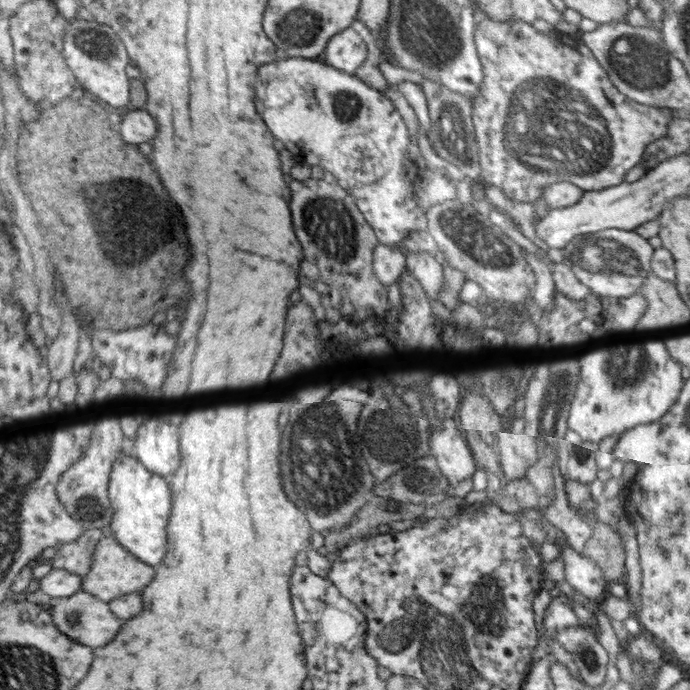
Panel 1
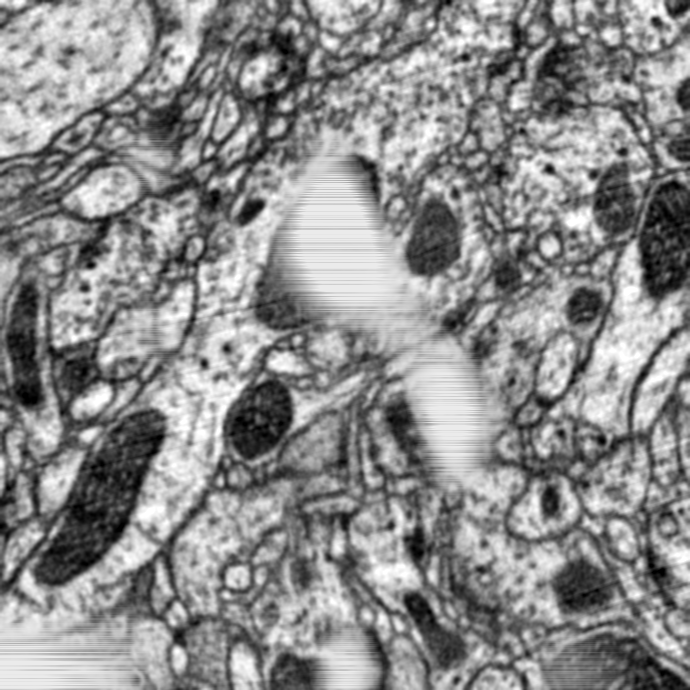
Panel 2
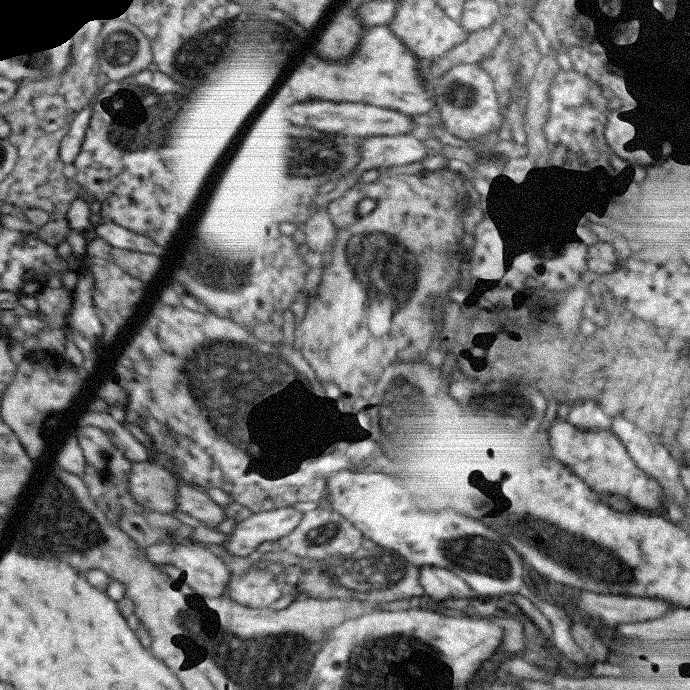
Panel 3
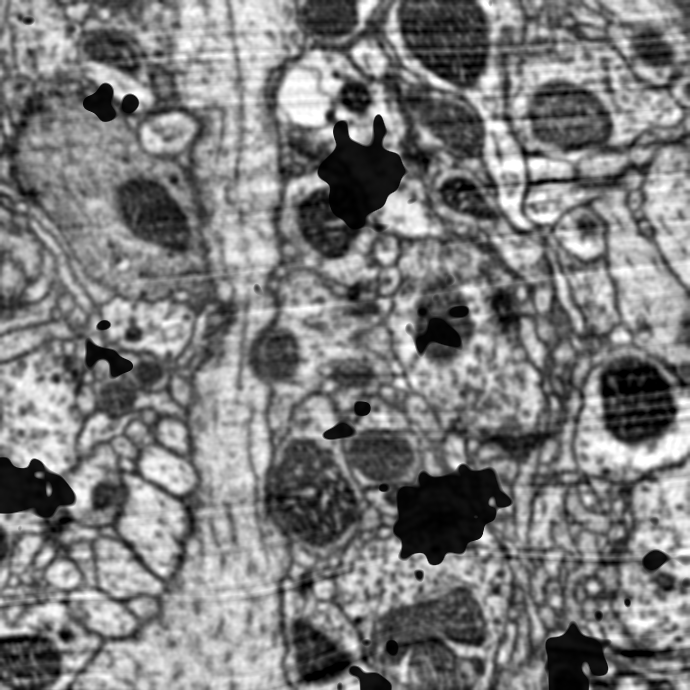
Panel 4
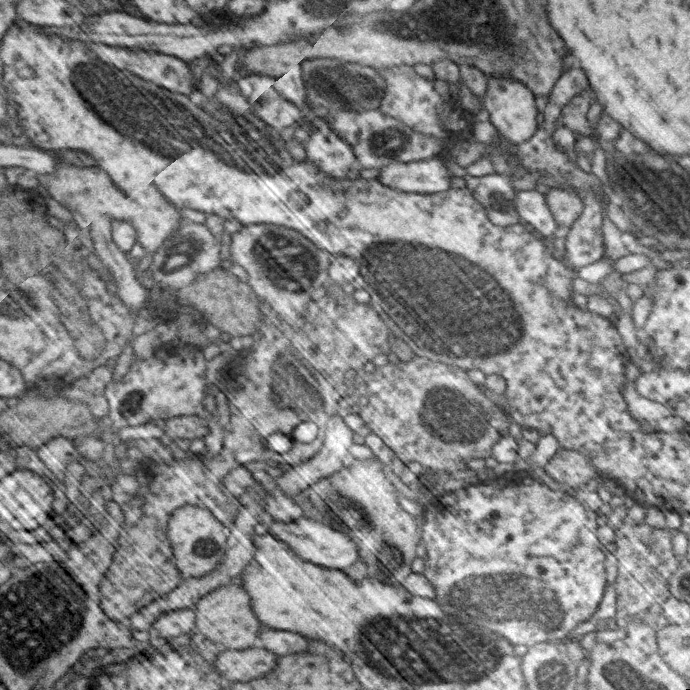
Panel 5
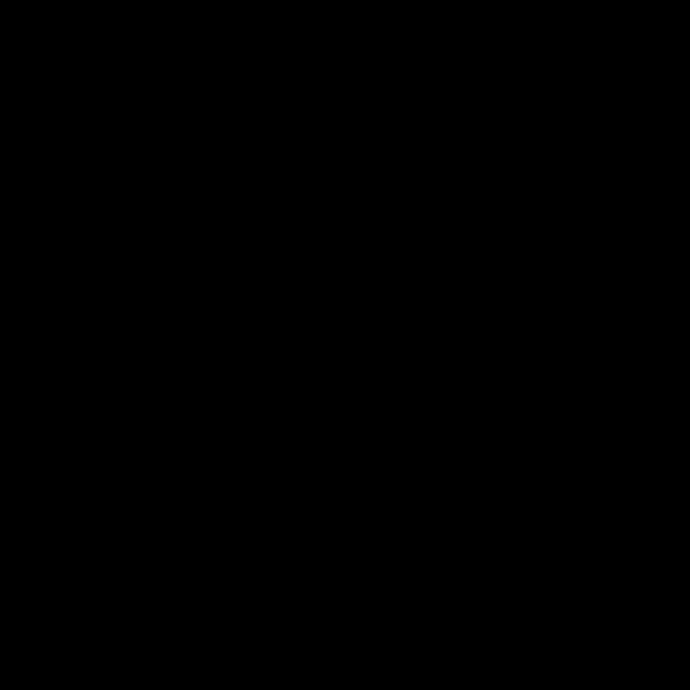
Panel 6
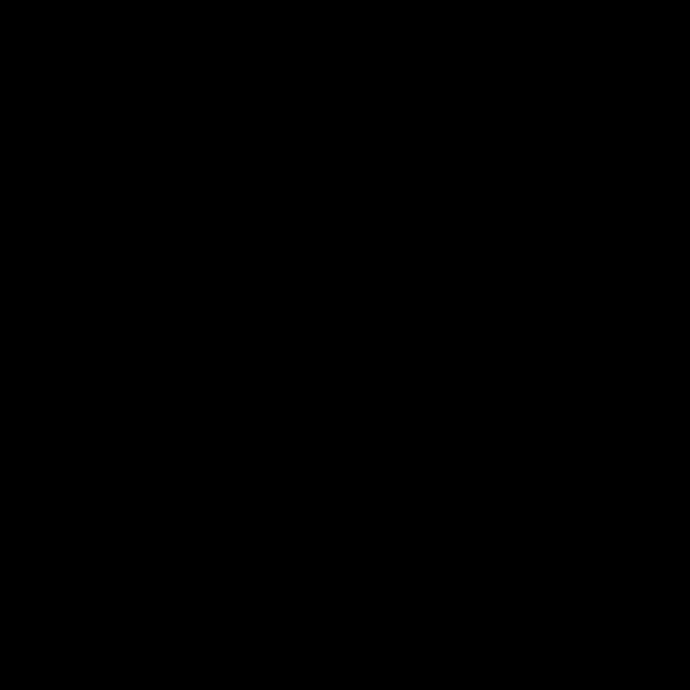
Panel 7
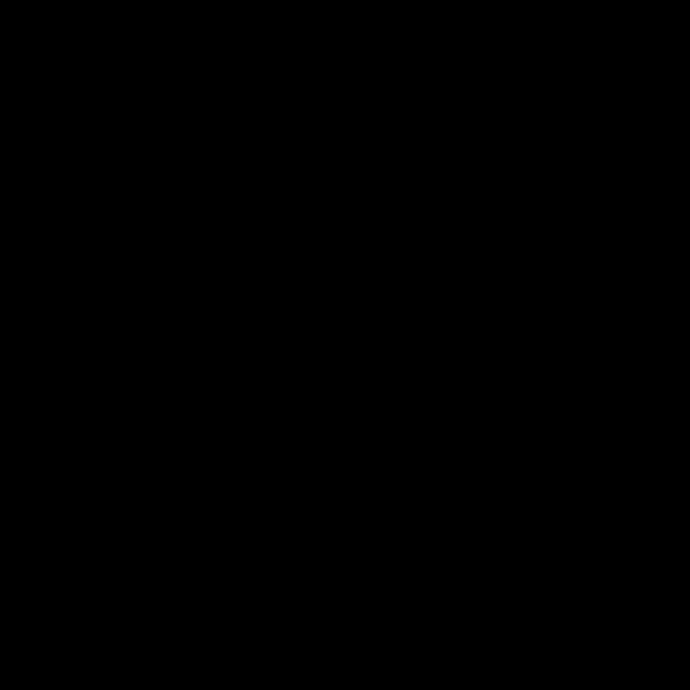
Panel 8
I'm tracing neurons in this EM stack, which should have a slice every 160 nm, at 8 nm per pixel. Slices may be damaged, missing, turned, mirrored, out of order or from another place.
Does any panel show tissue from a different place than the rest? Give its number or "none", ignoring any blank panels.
none

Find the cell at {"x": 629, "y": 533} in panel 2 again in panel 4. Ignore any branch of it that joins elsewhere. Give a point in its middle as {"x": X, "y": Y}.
{"x": 65, "y": 574}

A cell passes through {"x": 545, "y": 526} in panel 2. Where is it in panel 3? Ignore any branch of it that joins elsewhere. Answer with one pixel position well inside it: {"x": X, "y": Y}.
{"x": 468, "y": 108}

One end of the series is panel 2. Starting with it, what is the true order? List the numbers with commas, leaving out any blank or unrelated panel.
2, 5, 3, 4, 1

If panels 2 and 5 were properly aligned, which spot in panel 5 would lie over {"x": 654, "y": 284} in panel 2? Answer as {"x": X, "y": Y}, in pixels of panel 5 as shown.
{"x": 408, "y": 640}

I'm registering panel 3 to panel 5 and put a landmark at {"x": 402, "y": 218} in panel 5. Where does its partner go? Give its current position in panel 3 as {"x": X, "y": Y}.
{"x": 313, "y": 476}

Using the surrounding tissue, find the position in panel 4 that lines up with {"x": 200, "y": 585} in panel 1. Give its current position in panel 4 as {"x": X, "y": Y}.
{"x": 205, "y": 603}

